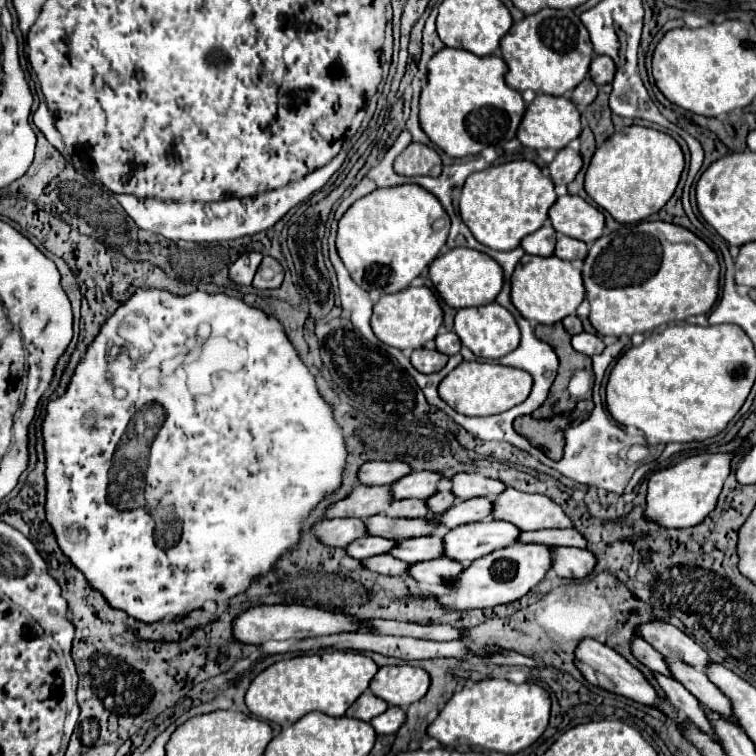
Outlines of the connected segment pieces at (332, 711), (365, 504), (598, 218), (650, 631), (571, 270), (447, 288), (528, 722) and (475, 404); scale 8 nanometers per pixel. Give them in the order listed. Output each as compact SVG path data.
M321 651L281 659L269 665L251 681L245 693L245 705L255 717L273 721L281 727L293 725L297 719L311 711L341 717L357 701L357 697L367 691L377 669L379 667L375 665L375 661L363 653Z
M355 485L351 493L329 505L325 517L371 517L383 513L391 501L389 487L369 487L369 485Z
M571 193L557 197L557 201L551 205L549 221L555 227L555 231L579 239L587 245L599 239L605 227L603 213L579 195Z
M647 621L639 625L637 635L651 643L661 655L665 657L679 657L681 661L693 665L693 667L705 667L711 663L707 653L683 631L677 627L665 623L665 621Z
M523 255L511 277L511 303L531 323L543 323L543 325L559 323L563 317L575 313L583 297L585 287L581 271L575 269L571 261L559 259L555 255L551 257Z
M457 247L457 249L445 251L429 265L429 279L437 289L439 297L449 307L455 307L455 309L479 307L495 301L497 293L503 287L503 269L485 253L479 253L469 247Z
M485 679L473 687L465 687L445 703L437 719L427 727L427 735L441 745L467 745L483 747L487 751L499 751L515 755L533 745L549 723L551 697L535 683L511 683L507 679Z
M463 361L439 383L437 391L439 397L461 415L495 415L523 403L531 393L531 387L533 387L531 375L521 369L511 369L495 363Z

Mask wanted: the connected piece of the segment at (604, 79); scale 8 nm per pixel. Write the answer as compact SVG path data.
M597 55L597 57L591 61L589 75L591 75L591 79L593 79L597 85L611 83L611 79L613 79L613 75L615 75L615 65L613 65L611 59L607 59L605 55Z

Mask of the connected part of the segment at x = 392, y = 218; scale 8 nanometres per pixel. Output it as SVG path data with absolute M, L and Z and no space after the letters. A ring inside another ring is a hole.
M399 185L387 189L375 189L373 193L357 199L339 219L335 247L347 267L351 279L365 291L377 289L379 293L397 293L405 289L445 247L449 235L449 217L441 203L417 185Z

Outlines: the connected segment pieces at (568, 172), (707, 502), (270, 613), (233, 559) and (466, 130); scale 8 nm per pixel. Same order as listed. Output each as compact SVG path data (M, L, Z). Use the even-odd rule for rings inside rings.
M565 147L547 165L547 171L549 171L549 177L555 183L555 187L561 187L561 185L569 185L575 179L575 175L579 173L581 165L583 165L581 155L575 153L573 149Z
M699 453L683 459L681 463L655 471L648 480L645 517L663 527L693 527L701 523L715 507L723 489L723 481L731 473L731 461L741 459L735 453Z
M259 605L251 607L243 613L239 613L233 619L233 637L235 641L247 643L247 645L261 645L269 639L309 639L317 635L331 635L331 633L347 633L357 631L359 623L357 619L351 619L349 615L335 615L317 607L305 607L305 605Z
M159 289L137 291L101 327L99 335L89 345L87 355L75 369L71 383L67 387L67 393L61 399L47 405L47 417L43 421L43 439L45 439L45 455L47 455L45 477L47 477L47 489L49 489L47 503L45 503L47 521L51 523L51 527L55 531L61 551L87 577L89 585L93 589L101 591L111 607L123 609L125 613L129 613L131 617L135 617L139 621L153 623L153 621L163 621L169 615L183 615L185 611L203 607L203 601L207 601L207 599L211 599L215 603L225 601L229 597L235 597L237 593L243 593L249 587L251 579L255 579L257 575L271 571L275 561L281 557L281 553L291 549L299 541L299 533L301 533L299 523L309 515L309 511L315 507L315 503L321 501L323 493L331 493L333 489L337 489L341 485L341 473L345 467L347 451L345 451L341 429L337 427L337 423L331 417L331 411L327 411L327 409L331 409L331 407L319 395L313 375L303 365L303 361L297 357L297 351L289 343L289 339L283 331L283 325L275 317L269 317L263 311L245 305L237 297L227 297L225 293L207 295L207 293L195 291L191 295L181 297L181 295L173 295L169 291L159 291ZM201 323L207 323L211 327L213 337L227 337L245 349L239 369L215 373L211 377L213 391L204 396L195 395L189 391L189 387L186 385L185 371L180 367L175 370L173 375L157 373L161 369L163 361L169 361L181 353L187 353L185 343L187 343L187 339L197 335L197 329ZM107 371L113 373L113 377L115 377L113 381L105 379ZM141 451L149 453L147 469L143 475L141 475ZM253 463L259 465L257 473L249 473L249 465L253 465Z
M445 47L427 65L427 83L419 101L419 123L431 143L449 157L479 155L485 147L501 147L517 133L525 103L521 93L505 85L507 65L497 55L477 57L465 49Z

